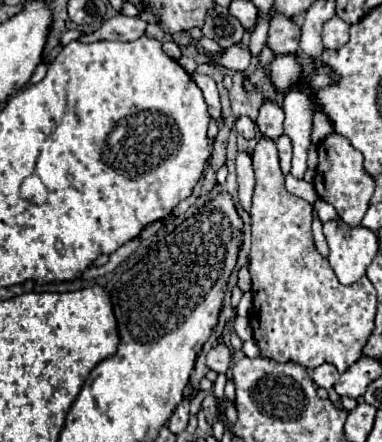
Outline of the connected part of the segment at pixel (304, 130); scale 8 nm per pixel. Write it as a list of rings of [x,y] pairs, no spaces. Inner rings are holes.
[[[294,86],[292,92],[284,96],[284,134],[292,140],[294,158],[290,174],[302,178],[306,172],[306,152],[310,148],[312,132],[312,90],[306,86]]]

